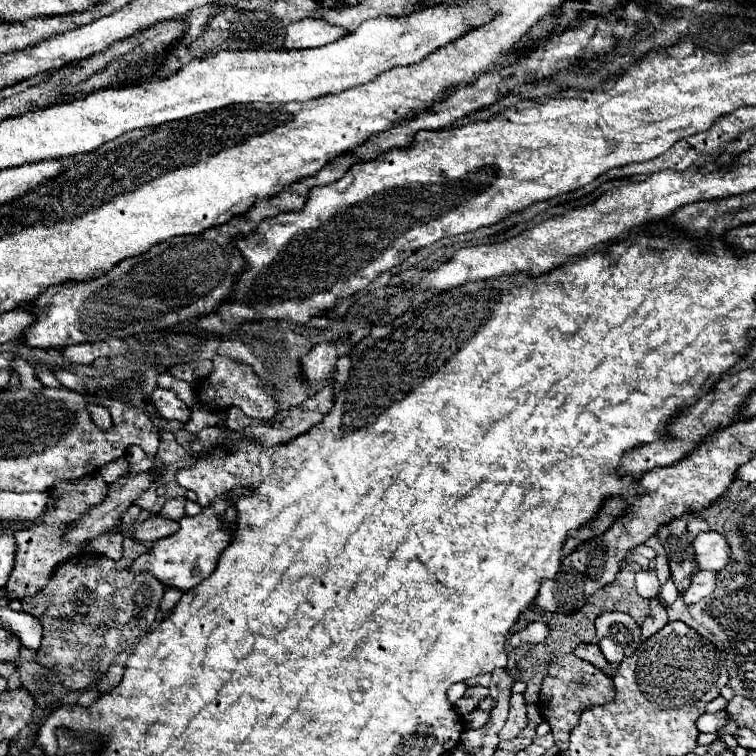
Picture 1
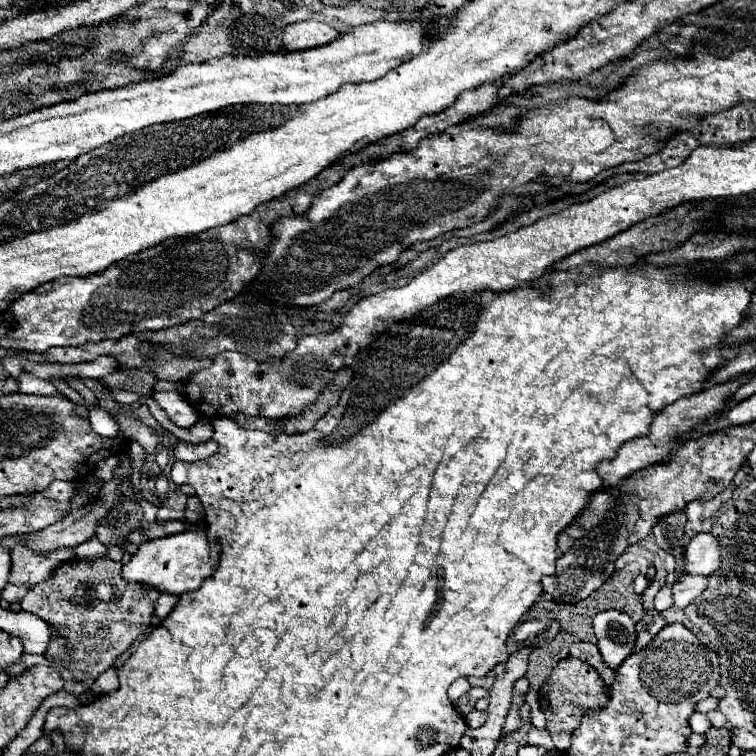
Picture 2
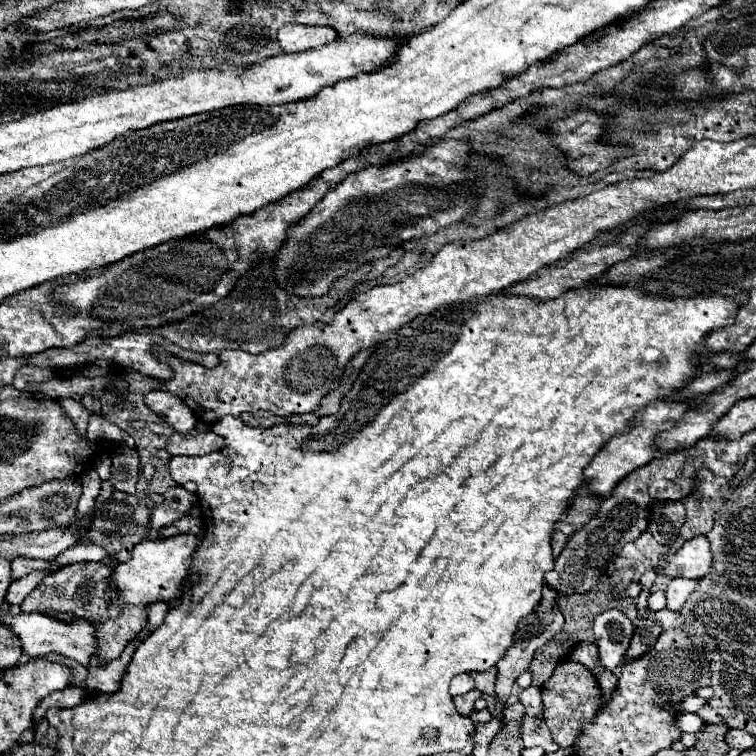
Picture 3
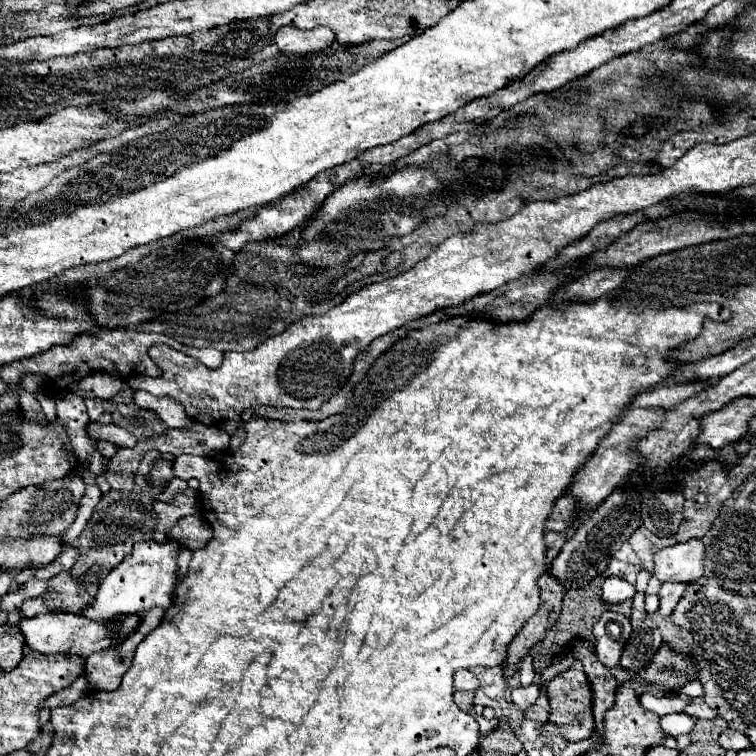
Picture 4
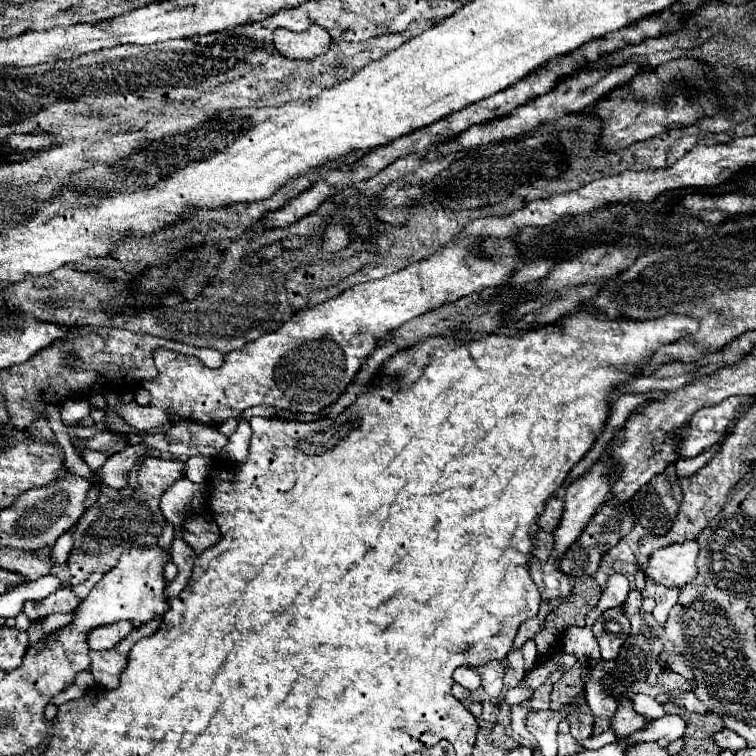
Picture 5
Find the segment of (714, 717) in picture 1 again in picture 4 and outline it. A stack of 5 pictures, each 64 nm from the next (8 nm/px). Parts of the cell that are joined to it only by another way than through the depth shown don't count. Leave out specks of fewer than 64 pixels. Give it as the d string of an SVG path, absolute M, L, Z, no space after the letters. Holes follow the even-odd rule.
M670 714L662 718L662 730L668 732L672 738L692 732L694 724L696 724L696 718L690 714Z

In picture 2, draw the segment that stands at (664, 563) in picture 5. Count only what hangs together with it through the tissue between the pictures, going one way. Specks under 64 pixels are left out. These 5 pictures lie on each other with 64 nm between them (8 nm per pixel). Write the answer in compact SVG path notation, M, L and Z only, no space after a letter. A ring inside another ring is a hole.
M696 534L686 548L686 572L714 574L720 568L720 542L712 534Z

